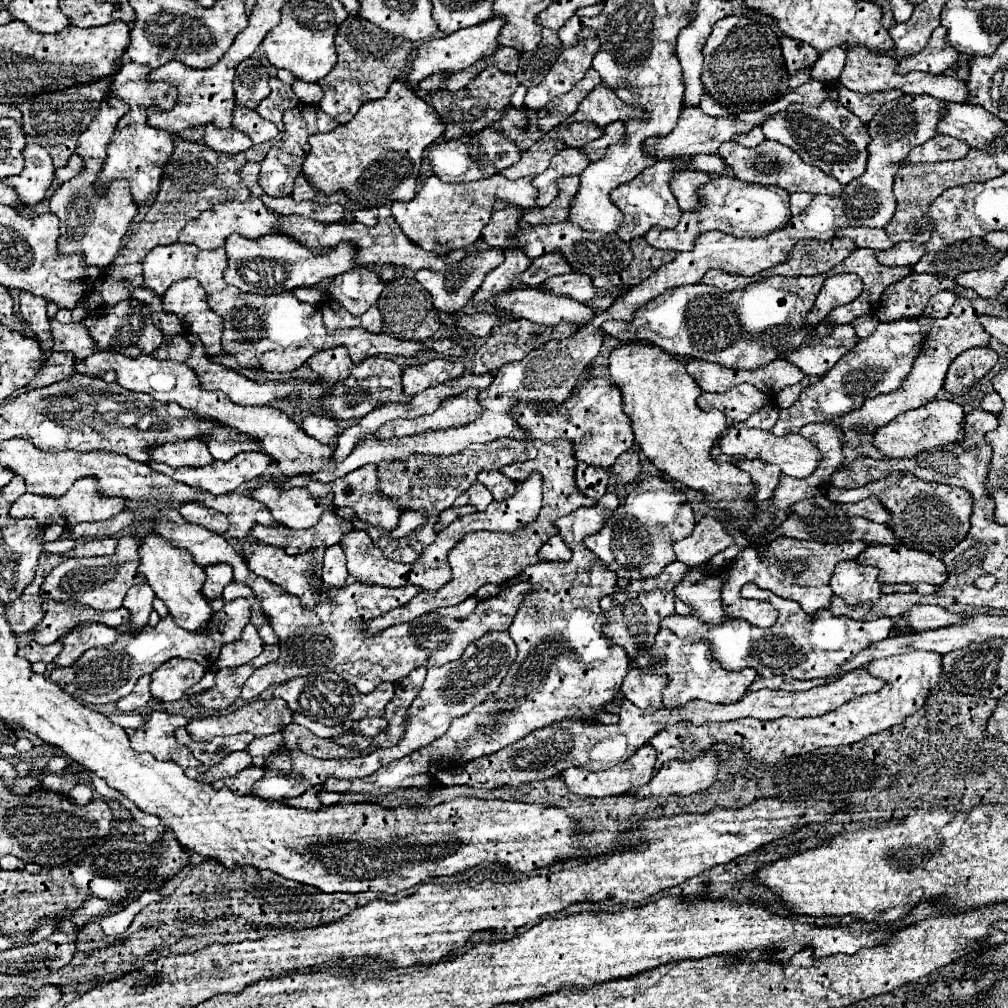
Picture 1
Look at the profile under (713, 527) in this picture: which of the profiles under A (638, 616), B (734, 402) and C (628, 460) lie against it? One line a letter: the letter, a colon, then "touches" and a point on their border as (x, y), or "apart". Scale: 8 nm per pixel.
A: touches (683, 563)
B: apart
C: apart

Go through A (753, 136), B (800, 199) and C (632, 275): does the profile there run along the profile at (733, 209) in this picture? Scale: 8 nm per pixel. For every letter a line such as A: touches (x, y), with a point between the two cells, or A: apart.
A: apart
B: touches (789, 204)
C: touches (658, 248)

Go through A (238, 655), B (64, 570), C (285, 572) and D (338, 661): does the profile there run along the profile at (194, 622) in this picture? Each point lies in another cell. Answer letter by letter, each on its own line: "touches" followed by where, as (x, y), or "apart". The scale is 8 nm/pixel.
A: apart
B: touches (138, 561)
C: apart
D: touches (179, 547)

